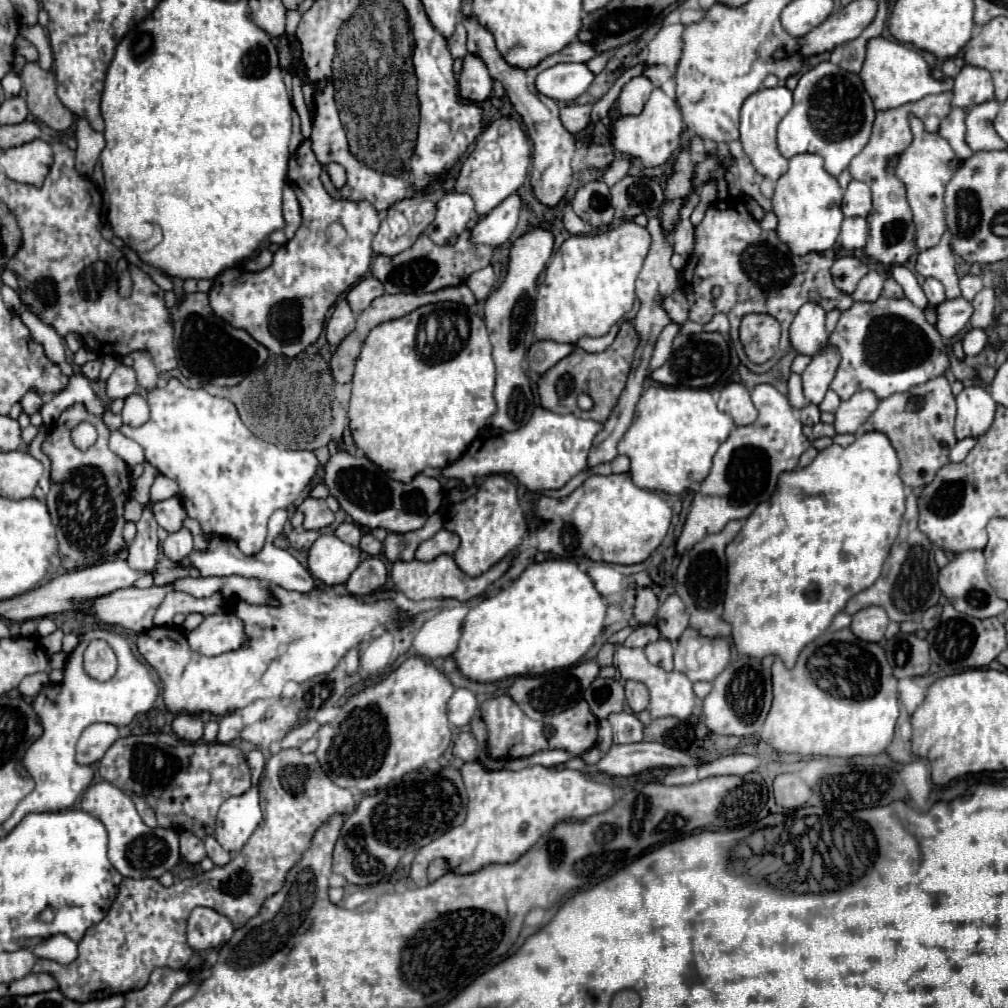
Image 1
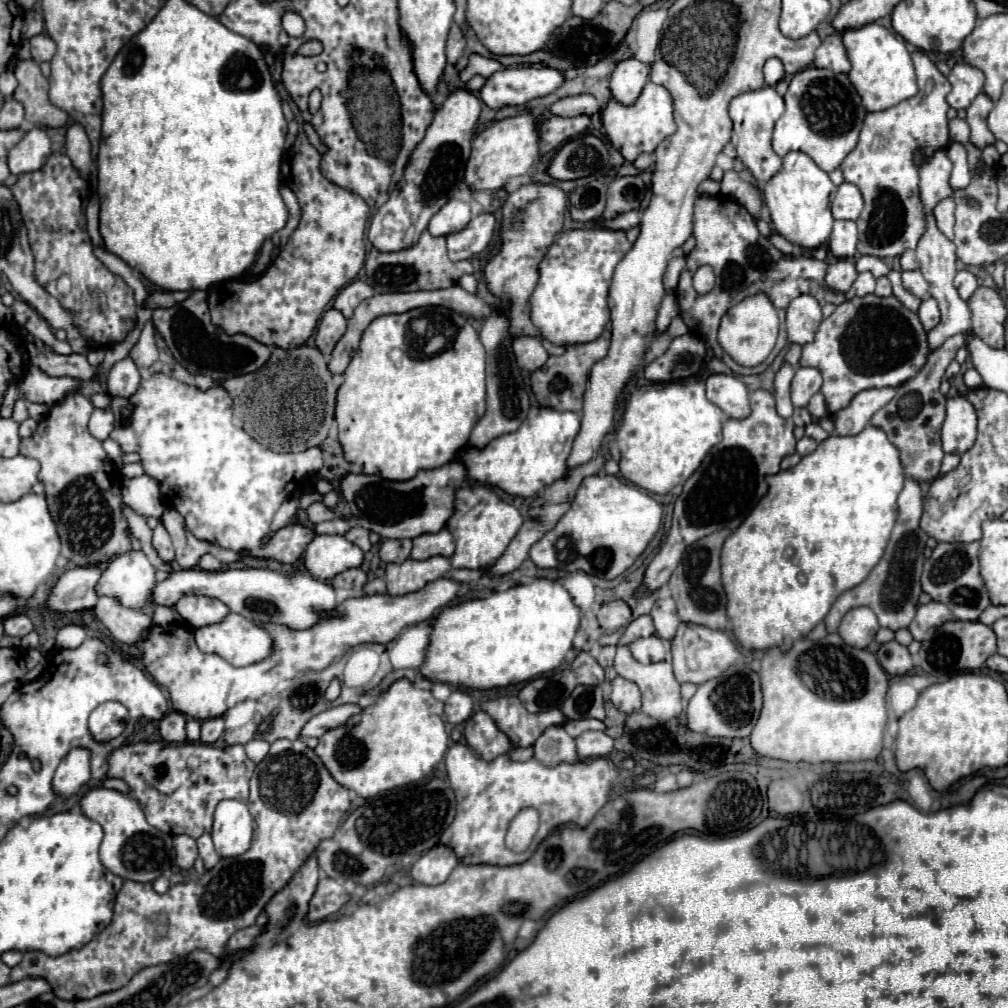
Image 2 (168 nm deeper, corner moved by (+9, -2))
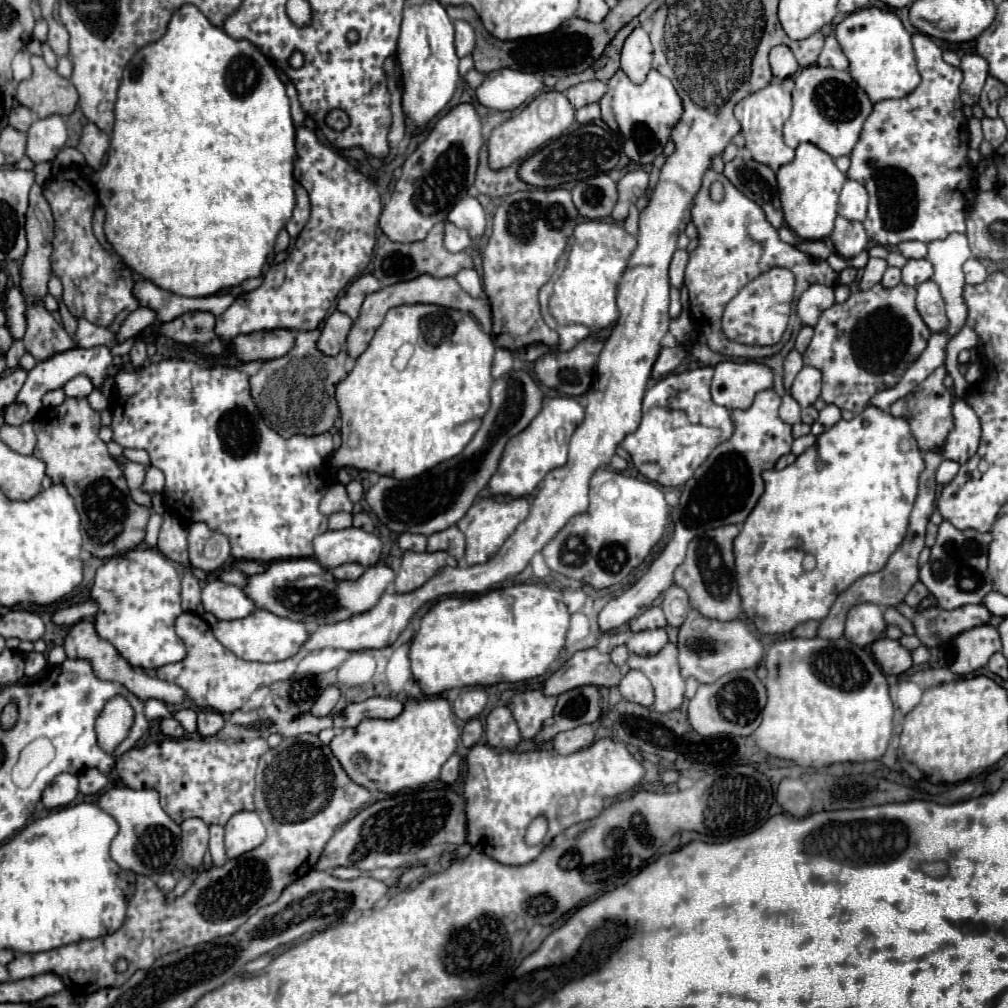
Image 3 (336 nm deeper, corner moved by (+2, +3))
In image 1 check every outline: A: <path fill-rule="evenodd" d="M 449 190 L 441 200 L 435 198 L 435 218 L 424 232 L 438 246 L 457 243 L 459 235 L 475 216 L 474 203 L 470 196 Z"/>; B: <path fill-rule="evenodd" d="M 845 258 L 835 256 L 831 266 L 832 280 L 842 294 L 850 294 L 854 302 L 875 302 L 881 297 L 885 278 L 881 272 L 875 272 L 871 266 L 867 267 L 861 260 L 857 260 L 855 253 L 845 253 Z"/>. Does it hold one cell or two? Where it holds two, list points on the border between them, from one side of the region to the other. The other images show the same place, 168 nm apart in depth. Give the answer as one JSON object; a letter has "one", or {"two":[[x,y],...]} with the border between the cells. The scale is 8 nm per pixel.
{"A":"one","B":{"two":[[871,268],[858,282],[852,294]]}}

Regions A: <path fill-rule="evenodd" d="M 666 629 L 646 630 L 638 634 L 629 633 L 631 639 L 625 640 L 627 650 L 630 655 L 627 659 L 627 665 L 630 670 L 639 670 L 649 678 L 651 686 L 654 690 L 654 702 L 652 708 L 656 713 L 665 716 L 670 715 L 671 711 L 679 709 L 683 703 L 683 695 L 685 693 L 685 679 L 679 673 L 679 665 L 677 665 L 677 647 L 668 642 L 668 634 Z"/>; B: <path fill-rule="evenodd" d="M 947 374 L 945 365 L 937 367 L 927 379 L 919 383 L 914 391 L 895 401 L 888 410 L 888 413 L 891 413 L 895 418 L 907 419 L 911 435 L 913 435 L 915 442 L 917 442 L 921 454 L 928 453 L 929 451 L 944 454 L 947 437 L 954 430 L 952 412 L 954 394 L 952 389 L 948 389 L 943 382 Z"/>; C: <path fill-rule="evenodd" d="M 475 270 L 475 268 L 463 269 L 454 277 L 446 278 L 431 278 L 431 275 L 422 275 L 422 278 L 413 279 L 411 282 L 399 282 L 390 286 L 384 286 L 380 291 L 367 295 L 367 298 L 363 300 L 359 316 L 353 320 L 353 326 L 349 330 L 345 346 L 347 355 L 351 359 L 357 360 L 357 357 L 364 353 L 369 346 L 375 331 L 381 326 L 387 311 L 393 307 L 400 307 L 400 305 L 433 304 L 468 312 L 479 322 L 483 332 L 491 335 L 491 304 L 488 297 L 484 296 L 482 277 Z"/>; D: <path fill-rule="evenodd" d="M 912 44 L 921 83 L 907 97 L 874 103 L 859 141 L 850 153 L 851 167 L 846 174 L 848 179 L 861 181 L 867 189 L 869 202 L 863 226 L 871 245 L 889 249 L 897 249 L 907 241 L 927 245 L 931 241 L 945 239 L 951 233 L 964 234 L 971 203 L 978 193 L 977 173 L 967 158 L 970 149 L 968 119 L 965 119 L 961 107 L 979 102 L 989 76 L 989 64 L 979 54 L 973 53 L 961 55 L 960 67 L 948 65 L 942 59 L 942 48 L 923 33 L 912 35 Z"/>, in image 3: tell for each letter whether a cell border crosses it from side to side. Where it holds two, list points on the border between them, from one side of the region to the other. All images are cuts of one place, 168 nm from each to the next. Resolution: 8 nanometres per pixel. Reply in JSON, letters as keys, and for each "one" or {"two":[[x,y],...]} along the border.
{"A":{"two":[[667,641],[655,654],[642,655],[634,652],[630,653]]},"B":"one","C":{"two":[[454,277],[473,297],[483,296]]},"D":{"two":[[960,67],[962,79],[959,85],[959,97],[963,104]]}}

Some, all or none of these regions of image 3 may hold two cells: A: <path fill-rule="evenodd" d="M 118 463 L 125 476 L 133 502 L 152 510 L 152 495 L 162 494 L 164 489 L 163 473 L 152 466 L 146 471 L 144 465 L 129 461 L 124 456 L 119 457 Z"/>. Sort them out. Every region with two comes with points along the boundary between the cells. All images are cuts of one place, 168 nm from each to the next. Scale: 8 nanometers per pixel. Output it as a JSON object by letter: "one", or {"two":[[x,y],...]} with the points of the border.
{"A":{"two":[[146,471],[141,488],[151,495]]}}

